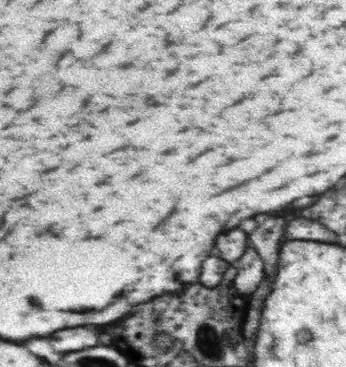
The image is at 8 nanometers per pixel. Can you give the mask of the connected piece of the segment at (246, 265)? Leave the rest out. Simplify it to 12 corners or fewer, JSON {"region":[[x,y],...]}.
{"region":[[250,249],[232,267],[234,289],[248,298],[264,277],[264,261]]}

